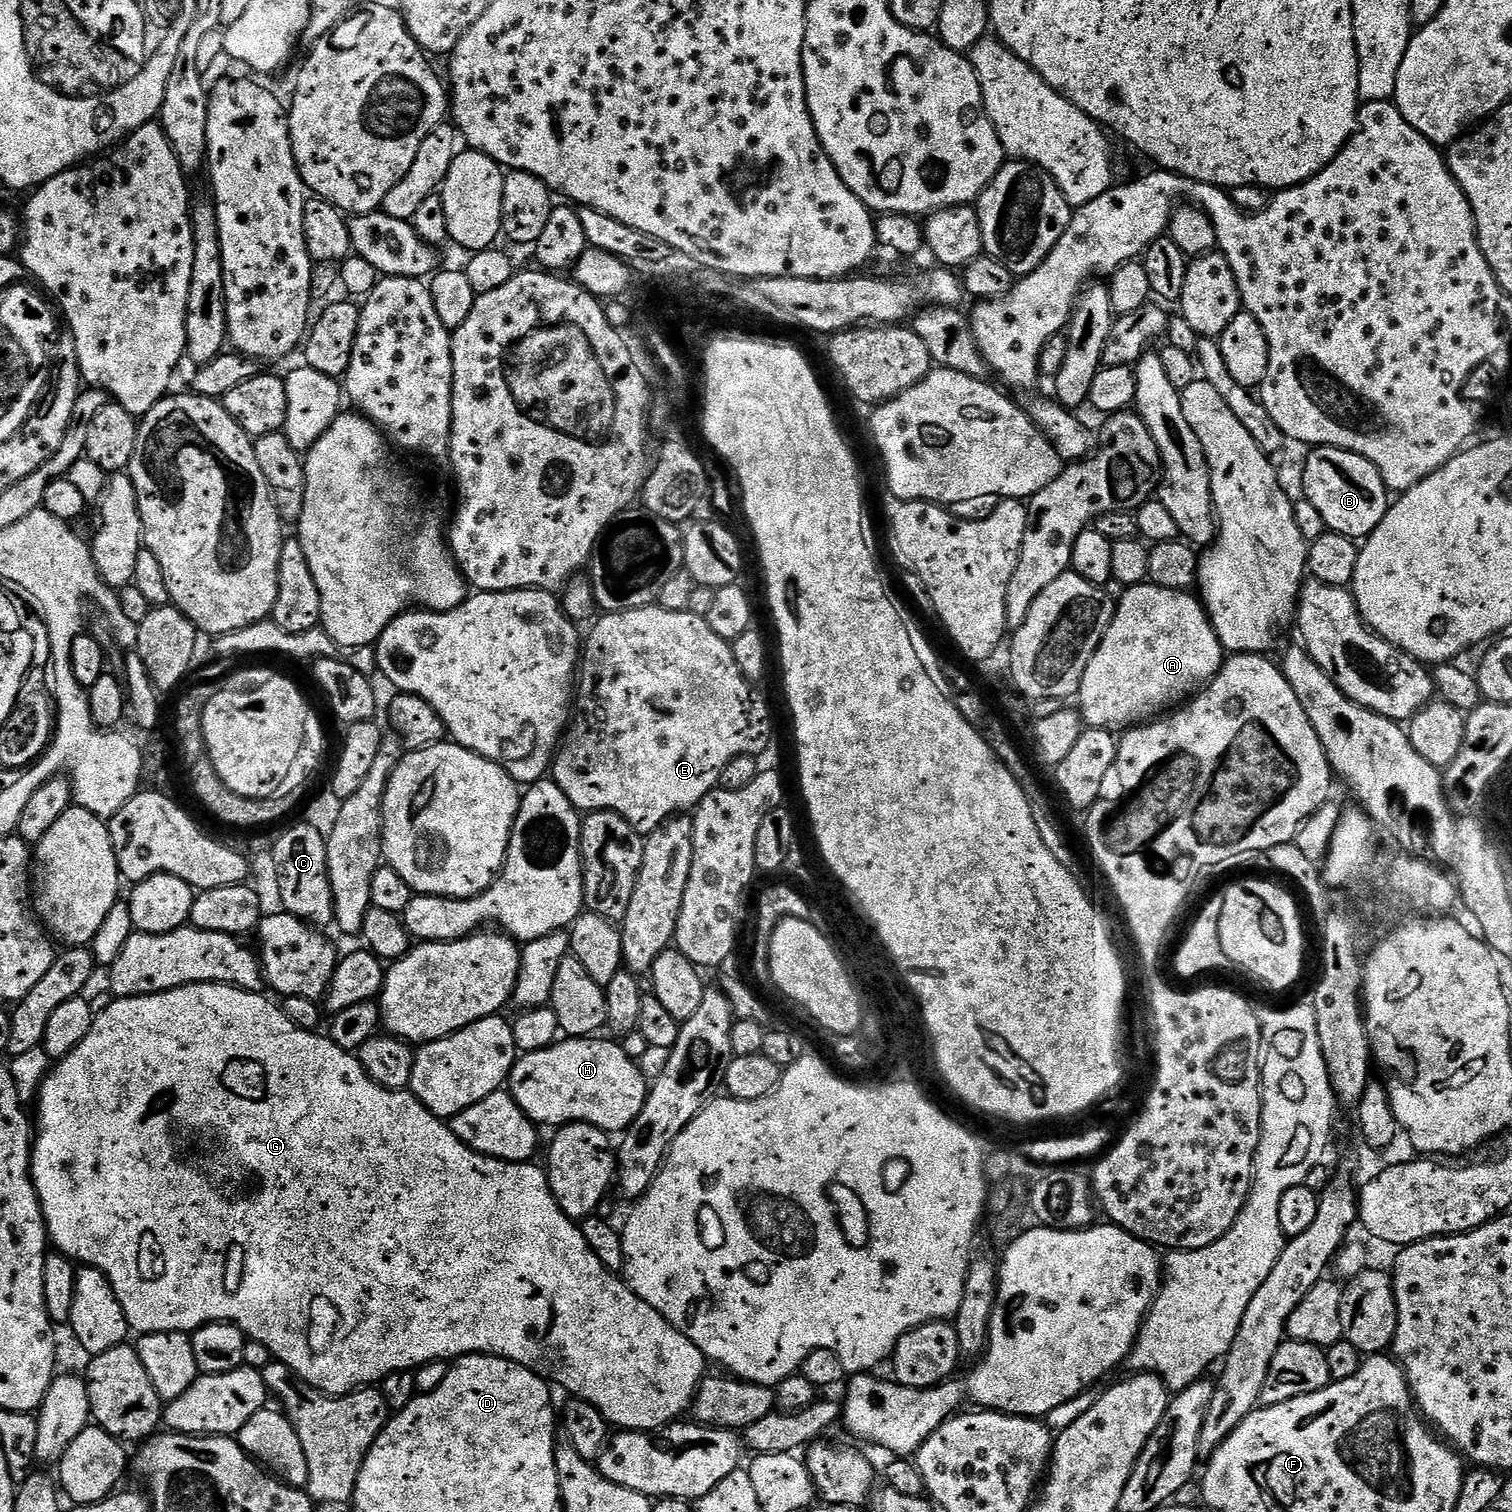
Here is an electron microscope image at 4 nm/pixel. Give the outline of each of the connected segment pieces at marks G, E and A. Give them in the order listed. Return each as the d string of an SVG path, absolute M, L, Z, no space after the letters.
M187 984L187 985L186 985L186 986L182 986L182 987L181 987L181 988L175 988L175 989L174 989L174 990L170 990L170 991L169 991L169 992L159 992L159 993L158 993L158 994L154 994L154 995L153 995L153 996L121 996L121 997L119 997L119 998L116 998L116 999L113 999L113 1000L112 1000L112 1001L111 1001L111 1002L112 1002L112 1003L113 1003L113 1004L108 1004L108 1005L106 1005L106 1006L105 1006L105 1008L104 1008L104 1009L102 1009L102 1010L101 1010L101 1012L100 1012L100 1009L99 1009L99 1012L98 1012L98 1015L97 1015L97 1016L96 1016L96 1017L95 1017L95 1019L93 1019L93 1021L92 1021L92 1025L91 1025L91 1026L90 1026L90 1034L86 1034L86 1038L82 1038L82 1042L78 1042L78 1046L77 1046L77 1047L76 1047L76 1048L75 1048L75 1049L74 1049L74 1050L70 1050L70 1054L69 1054L69 1055L68 1055L68 1056L63 1056L63 1058L62 1058L62 1059L60 1059L60 1060L58 1060L58 1061L55 1061L55 1064L54 1064L54 1067L53 1067L53 1068L52 1068L52 1069L51 1069L51 1071L50 1071L50 1072L49 1072L49 1073L48 1073L48 1075L47 1075L47 1076L46 1076L46 1077L45 1077L45 1079L44 1079L44 1081L42 1081L42 1082L41 1082L41 1086L40 1086L40 1091L39 1091L39 1095L38 1095L38 1103L39 1103L39 1102L40 1102L40 1128L39 1128L39 1124L38 1124L38 1127L37 1127L37 1128L36 1128L36 1129L35 1129L35 1132L34 1132L34 1139L33 1139L33 1142L32 1142L32 1181L33 1181L33 1182L34 1182L34 1186L35 1186L35 1187L36 1187L36 1193L37 1193L37 1194L38 1194L38 1198L39 1198L39 1199L40 1199L40 1205L41 1205L41 1206L42 1206L42 1214L43 1214L43 1215L44 1215L44 1225L46 1225L46 1227L47 1227L47 1228L48 1228L48 1238L49 1238L49 1241L50 1241L50 1244L51 1244L51 1247L52 1247L52 1248L53 1248L53 1249L55 1249L55 1251L58 1251L58 1252L61 1252L61 1253L62 1253L62 1254L63 1254L63 1256L68 1256L68 1257L69 1257L69 1258L70 1258L70 1259L72 1259L72 1260L73 1260L73 1262L75 1262L75 1263L76 1263L76 1264L77 1264L77 1265L80 1265L80 1266L87 1266L87 1267L89 1267L89 1268L97 1268L97 1270L99 1270L99 1272L101 1272L101 1273L102 1273L102 1274L106 1274L106 1278L107 1278L107 1279L108 1279L108 1280L109 1280L109 1281L110 1281L110 1282L111 1282L111 1284L112 1284L112 1289L113 1289L113 1290L114 1290L114 1294L115 1294L115 1295L116 1295L116 1297L117 1297L117 1298L118 1298L118 1302L119 1302L119 1303L120 1303L120 1305L121 1305L121 1306L122 1306L122 1310L123 1310L123 1311L124 1311L124 1313L125 1313L125 1314L126 1314L126 1318L127 1318L127 1319L128 1319L128 1326L129 1326L129 1329L131 1329L131 1331L132 1331L132 1332L133 1332L133 1333L136 1333L136 1334L147 1334L147 1333L149 1333L149 1332L187 1332L187 1333L189 1333L189 1334L191 1334L191 1333L193 1333L193 1332L195 1332L195 1331L196 1331L196 1329L198 1329L198 1328L200 1328L200 1327L201 1327L201 1326L202 1326L202 1325L203 1325L203 1324L237 1324L237 1325L238 1325L238 1327L239 1327L239 1328L241 1328L241 1329L242 1329L242 1331L243 1331L243 1332L244 1332L244 1335L245 1335L245 1336L247 1336L247 1337L248 1337L248 1339L249 1339L249 1340L257 1340L257 1341L258 1341L258 1342L262 1342L262 1346L266 1346L266 1350L270 1350L270 1354L271 1354L271 1355L272 1355L272 1357L273 1357L273 1358L275 1358L275 1359L276 1359L276 1360L277 1360L277 1361L279 1361L279 1363L281 1363L281 1364L285 1364L285 1365L286 1365L286 1366L290 1366L290 1370L294 1370L294 1374L298 1374L298 1375L299 1375L299 1376L301 1376L301 1378L302 1378L302 1379L304 1379L304 1380L305 1380L305 1381L306 1381L306 1382L307 1382L307 1384L308 1384L308 1387L309 1387L309 1388L316 1388L316 1389L317 1389L317 1390L318 1390L318 1391L320 1391L320 1392L324 1392L324 1393L326 1393L326 1394L327 1394L327 1395L328 1395L328 1396L347 1396L347 1395L348 1395L348 1393L349 1393L349 1392L354 1392L354 1391L357 1391L357 1390L359 1390L359 1389L361 1389L361 1388L363 1388L363 1387L365 1387L365 1386L376 1386L376 1385L379 1385L379 1383L380 1383L380 1381L381 1381L381 1380L384 1380L384 1379L385 1379L385 1378L386 1378L386 1377L387 1377L387 1376L389 1376L389 1375L390 1375L390 1374L394 1374L394 1373L395 1373L395 1372L406 1372L406 1371L409 1371L409 1370L415 1370L415 1369L417 1369L417 1368L419 1368L419 1367L420 1367L420 1365L422 1365L422 1364L429 1364L429 1363L430 1363L430 1361L432 1361L432 1360L443 1360L443 1361L445 1361L445 1362L452 1362L452 1361L455 1361L455 1360L456 1360L456 1359L457 1359L457 1358L459 1358L459 1357L462 1357L462 1356L471 1356L471 1355L473 1355L473 1354L491 1354L491 1355L493 1355L493 1356L501 1356L501 1358L503 1358L503 1360L509 1360L509 1361L510 1361L510 1362L514 1362L514 1363L515 1363L515 1364L517 1364L517 1365L518 1365L518 1366L526 1366L526 1370L530 1370L530 1371L531 1371L531 1372L533 1372L533 1373L534 1373L534 1374L538 1374L538 1375L539 1375L539 1376L541 1376L541 1378L543 1378L543 1380L547 1380L547 1381L549 1381L549 1382L551 1382L551 1383L552 1383L552 1384L553 1384L553 1385L555 1385L555 1387L556 1387L556 1388L557 1388L557 1389L559 1389L559 1388L558 1388L558 1387L560 1387L560 1388L565 1388L565 1390L566 1390L566 1391L568 1391L568 1393L567 1393L567 1395L568 1395L568 1396L569 1396L569 1397L572 1397L572 1398L575 1398L575 1399L577 1399L577 1400L585 1400L585 1401L586 1401L586 1402L590 1402L590 1403L591 1403L591 1404L593 1404L593 1406L595 1406L595 1407L596 1407L596 1409L597 1409L597 1410L598 1410L598 1411L600 1411L600 1412L601 1412L601 1414L603 1414L603 1416L604 1416L604 1418L605 1418L605 1420L607 1420L607 1421L608 1421L608 1423L609 1423L609 1425L611 1425L611 1427L612 1427L612 1428L613 1428L613 1429L616 1429L616 1430L623 1430L623 1431L625 1431L625 1432L659 1432L659 1431L660 1431L660 1429L661 1429L661 1428L667 1428L667 1427L668 1427L668 1425L669 1425L669 1424L671 1424L671 1423L673 1423L673 1422L676 1422L676 1421L679 1421L679 1420L680 1420L680 1419L681 1419L681 1417L683 1417L683 1416L680 1416L680 1415L682 1415L682 1414L683 1414L683 1412L684 1412L684 1411L686 1411L686 1410L687 1410L687 1408L688 1408L688 1411L689 1411L689 1409L691 1409L691 1408L692 1408L692 1407L693 1407L693 1404L694 1404L694 1401L695 1401L695 1399L696 1399L696 1389L697 1389L697 1388L699 1388L699 1387L700 1387L700 1385L701 1385L701 1383L702 1383L702 1381L703 1381L703 1380L704 1380L704 1379L705 1379L705 1376L706 1376L706 1371L705 1371L705 1372L704 1372L704 1364L705 1364L705 1365L706 1365L706 1357L704 1357L704 1355L703 1355L703 1354L702 1354L702 1350L698 1350L698 1346L694 1346L694 1342L690 1342L690 1338L686 1338L686 1334L682 1334L682 1333L681 1333L681 1332L680 1332L680 1331L679 1331L679 1330L678 1330L678 1329L676 1329L676 1328L675 1328L675 1327L674 1327L674 1326L673 1326L673 1325L672 1325L672 1323L671 1323L671 1322L669 1322L669 1321L668 1321L668 1320L667 1320L667 1319L666 1319L666 1318L662 1318L662 1314L658 1314L658 1310L654 1310L654 1306L650 1306L650 1305L649 1305L649 1304L647 1304L647 1303L646 1303L646 1302L642 1302L642 1298L638 1298L638 1297L637 1297L637 1296L635 1296L635 1294L633 1294L633 1293L632 1293L632 1289L631 1289L631 1288L629 1288L629 1287L628 1287L628 1285L627 1285L627 1283L625 1283L625 1281L624 1281L624 1280L623 1280L623 1279L621 1279L621 1277L620 1277L620 1276L619 1276L619 1275L617 1275L617 1273L614 1273L614 1272L609 1272L609 1270L608 1270L608 1268L607 1268L607 1267L606 1267L606 1266L602 1266L602 1262L598 1262L598 1258L597 1258L597 1257L596 1257L596 1255L595 1255L595 1254L594 1254L594 1250L590 1250L590 1246L589 1246L589 1245L588 1245L588 1243L587 1243L587 1242L586 1242L586 1238L585 1238L585 1237L584 1237L584 1235L583 1235L583 1234L582 1234L582 1230L581 1230L581 1229L580 1229L580 1227L579 1227L579 1226L578 1226L578 1224L577 1224L577 1221L574 1221L574 1220L571 1220L571 1219L570 1219L570 1218L569 1218L569 1216L567 1216L567 1215L566 1215L566 1214L562 1214L562 1210L561 1210L561 1209L560 1209L560 1207L559 1207L559 1206L558 1206L558 1202L557 1202L557 1201L556 1201L556 1199L555 1199L555 1198L554 1198L554 1194L553 1194L553 1193L552 1193L552 1191L551 1191L551 1190L550 1190L550 1186L549 1186L549 1185L548 1185L548 1174L547 1174L547 1171L545 1171L545 1169L544 1169L544 1168L543 1168L543 1167L541 1167L541 1165L540 1165L540 1168L539 1168L539 1166L538 1166L538 1165L536 1165L536 1162L525 1162L525 1163L523 1163L523 1164L507 1164L507 1162L506 1162L506 1161L505 1161L505 1160L495 1160L495 1159L494 1159L494 1158L490 1158L490 1157L489 1157L489 1156L483 1156L483 1155L482 1155L482 1154L478 1154L478 1153L477 1153L477 1152L476 1152L476 1151L474 1151L474 1150L473 1150L473 1149L472 1149L472 1148L471 1148L471 1147L470 1147L470 1146L466 1146L466 1145L465 1145L465 1144L464 1144L464 1143L463 1143L463 1142L462 1142L462 1141L461 1141L461 1140L459 1140L459 1139L458 1139L458 1137L457 1137L457 1136L456 1136L456 1135L454 1135L454 1134L453 1134L453 1133L452 1133L452 1130L451 1130L451 1127L449 1127L449 1125L448 1125L448 1124L447 1124L447 1123L445 1123L445 1121L444 1121L444 1120L443 1120L443 1119L441 1119L441 1117L439 1117L439 1116L436 1116L436 1115L435 1115L435 1114L433 1114L433 1113L432 1113L432 1112L431 1112L431 1111L430 1111L430 1110L426 1110L426 1106L422 1106L422 1102L421 1102L421 1101L420 1101L420 1099L419 1099L419 1098L417 1098L417 1097L416 1097L416 1096L413 1096L413 1095L412 1095L412 1093L411 1093L411 1091L408 1091L408 1090L401 1090L401 1091L399 1091L399 1092L391 1092L391 1090L390 1090L390 1089L388 1089L388 1088L383 1088L383 1087L382 1087L382 1086L378 1086L378 1082L374 1082L374 1081L373 1081L373 1080L371 1080L371 1079L370 1079L370 1078L369 1078L369 1077L368 1077L368 1075L367 1075L367 1074L366 1074L366 1070L365 1070L365 1069L364 1069L364 1067L362 1067L362 1065L361 1065L361 1064L360 1064L360 1061L359 1061L359 1059L357 1059L357 1057L356 1057L356 1056L355 1056L355 1055L353 1055L353 1053L350 1053L350 1052L347 1052L347 1051L346 1051L346 1050L342 1050L342 1049L341 1049L341 1048L340 1048L340 1047L339 1047L339 1046L338 1046L338 1045L337 1045L337 1044L335 1044L335 1043L334 1043L334 1042L333 1042L333 1041L332 1041L332 1039L330 1039L330 1038L329 1038L329 1037L328 1037L328 1036L327 1036L327 1035L324 1035L324 1034L321 1034L321 1033L320 1033L320 1032L319 1032L319 1031L314 1031L314 1032L307 1032L307 1031L306 1031L306 1030L302 1030L302 1029L301 1029L301 1028L299 1028L299 1027L298 1027L298 1026L294 1026L294 1022L290 1022L290 1018L286 1018L286 1014L285 1014L285 1013L284 1013L284 1010L283 1010L283 1007L281 1007L281 1005L280 1005L280 1004L279 1004L279 1003L277 1003L277 1001L276 1001L276 1000L275 1000L275 999L272 999L272 1000L273 1000L273 1001L272 1001L272 1000L267 1000L267 998L266 998L266 997L267 997L267 995L264 995L264 994L261 994L261 993L259 993L259 992L243 992L243 991L242 991L242 989L241 989L241 988L231 988L231 987L230 987L230 986L229 986L229 985L228 985L228 984Z
M653 606L610 612L601 615L592 626L592 633L589 636L587 633L582 644L582 667L578 672L578 687L574 692L574 715L554 757L550 776L556 781L562 794L566 794L566 798L570 798L570 802L581 813L613 812L630 822L636 832L647 834L658 830L658 826L665 824L668 817L695 809L700 800L706 798L706 794L710 794L719 785L722 770L726 770L730 762L740 756L759 757L760 752L767 750L768 743L772 740L772 720L768 717L768 704L752 689L755 687L745 678L742 670L738 670L731 643L718 638L718 634L710 630L707 619L704 616L695 616L691 610L679 612Z
M1151 582L1135 584L1132 588L1125 588L1110 626L1086 666L1078 693L1078 711L1088 728L1127 730L1137 727L1201 691L1217 676L1225 659L1225 650L1204 605L1191 591L1170 590Z

